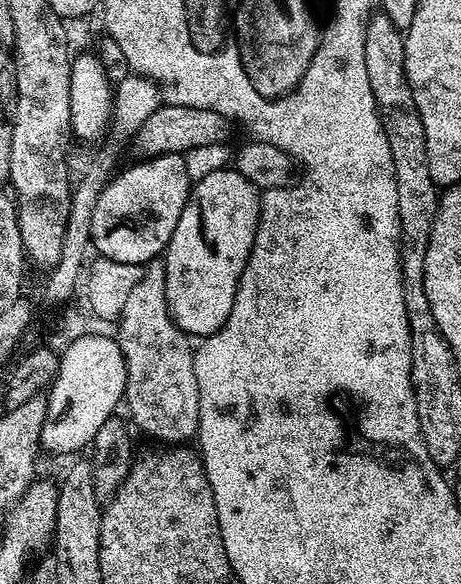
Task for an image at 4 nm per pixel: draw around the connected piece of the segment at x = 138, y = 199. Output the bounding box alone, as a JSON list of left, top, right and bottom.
[91,155,193,265]

